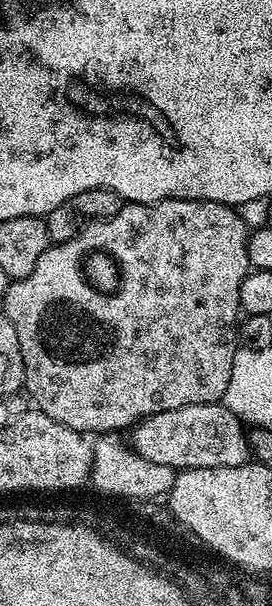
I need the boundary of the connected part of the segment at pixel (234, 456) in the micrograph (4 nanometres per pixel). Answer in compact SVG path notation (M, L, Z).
M221 401L205 403L204 405L184 405L184 409L172 409L168 413L156 413L149 419L144 419L137 424L133 428L132 434L134 434L133 446L152 462L165 467L179 469L187 467L195 467L196 469L238 467L251 458L247 428L242 420L236 417L236 413L228 410L226 404Z

